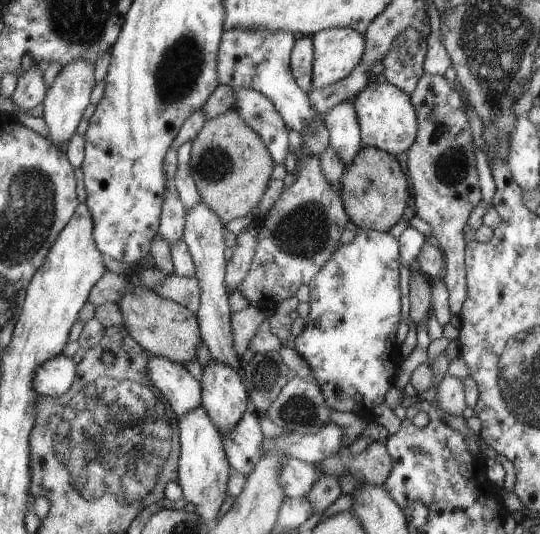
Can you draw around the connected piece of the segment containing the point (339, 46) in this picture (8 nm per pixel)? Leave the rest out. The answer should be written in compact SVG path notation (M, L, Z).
M350 27L322 29L311 35L313 41L312 88L321 89L342 80L359 64L365 50L365 38Z

